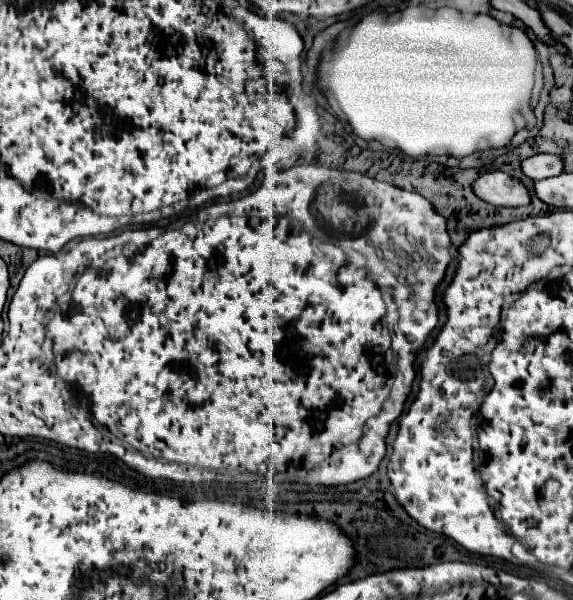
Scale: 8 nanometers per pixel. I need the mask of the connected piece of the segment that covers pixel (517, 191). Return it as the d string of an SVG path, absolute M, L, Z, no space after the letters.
M492 171L484 173L474 181L474 193L498 207L524 207L530 203L530 193L528 189L514 177L506 175L504 171Z

